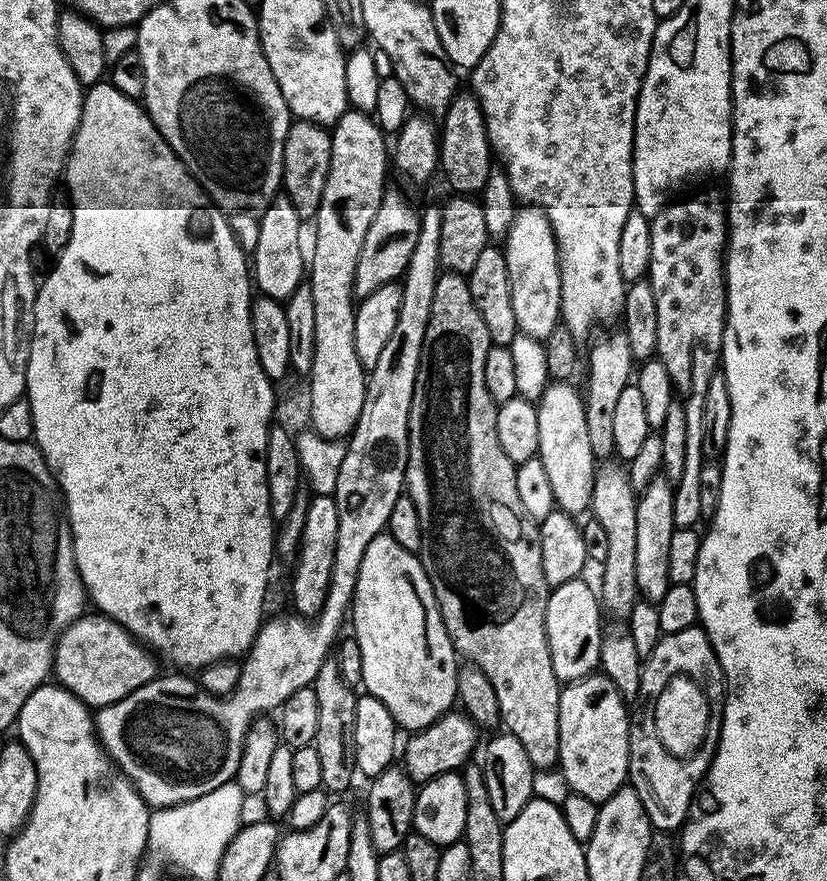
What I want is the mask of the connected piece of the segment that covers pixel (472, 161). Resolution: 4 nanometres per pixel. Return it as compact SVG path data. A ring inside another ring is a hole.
M461 91L450 102L438 128L440 142L439 171L444 172L448 184L456 194L479 194L486 186L486 178L494 167L494 153L488 144L488 131L480 102L471 91Z

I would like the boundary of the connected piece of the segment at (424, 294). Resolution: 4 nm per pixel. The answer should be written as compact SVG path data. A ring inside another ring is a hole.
M440 208L423 209L420 212L420 229L418 230L418 242L414 246L414 254L410 254L410 262L406 266L400 289L402 290L402 310L398 310L398 322L394 325L394 334L390 334L390 342L386 342L385 349L382 350L381 357L378 362L368 372L368 393L362 402L362 414L358 418L358 422L354 426L351 436L347 437L345 457L342 459L342 466L339 467L337 488L335 490L336 505L338 506L338 546L336 547L336 561L334 562L334 570L332 571L332 581L330 582L330 590L326 602L322 606L319 616L307 617L299 614L291 614L292 616L276 616L265 619L260 625L260 632L256 635L256 640L248 649L242 660L242 671L240 674L240 684L232 691L230 696L215 696L210 694L205 688L201 688L195 679L192 680L188 674L172 674L176 676L157 675L156 679L146 682L146 686L138 686L138 690L131 692L126 698L122 698L118 702L108 704L105 708L99 709L95 713L94 723L96 726L96 739L100 741L100 745L104 747L108 757L115 762L117 768L135 784L140 797L144 799L144 803L149 809L155 810L158 808L169 808L175 804L182 802L190 802L194 798L202 798L202 794L210 794L210 790L218 790L218 786L223 784L233 783L237 779L240 771L240 763L242 762L242 754L244 753L244 743L252 730L252 721L268 714L268 711L279 709L281 704L286 702L286 698L290 698L290 694L294 694L294 690L299 688L307 688L315 681L318 670L322 666L324 660L329 659L331 650L337 643L338 637L341 635L340 627L345 627L346 617L349 615L352 607L352 592L356 588L358 582L358 570L362 566L362 554L366 554L366 546L370 546L370 542L374 542L374 538L380 532L385 531L388 527L388 519L390 518L390 510L394 510L394 502L398 502L398 498L405 491L404 475L406 474L406 466L408 465L408 415L410 414L410 402L414 398L414 382L418 378L418 366L422 358L422 342L426 338L426 326L430 322L430 306L434 303L434 286L438 282L438 278L442 275L440 266L440 239L442 238L442 214Z

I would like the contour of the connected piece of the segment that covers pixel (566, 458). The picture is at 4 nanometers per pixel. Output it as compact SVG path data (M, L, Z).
M552 382L541 394L538 414L539 458L546 466L546 475L554 490L556 507L569 514L587 513L592 501L592 487L596 481L598 457L590 450L590 437L586 430L586 410L581 389L572 382Z

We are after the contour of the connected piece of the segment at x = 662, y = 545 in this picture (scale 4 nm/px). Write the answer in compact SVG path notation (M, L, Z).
M658 474L646 487L639 489L636 498L636 570L638 590L645 600L659 602L666 594L670 578L670 538L674 535L674 485L663 474Z

